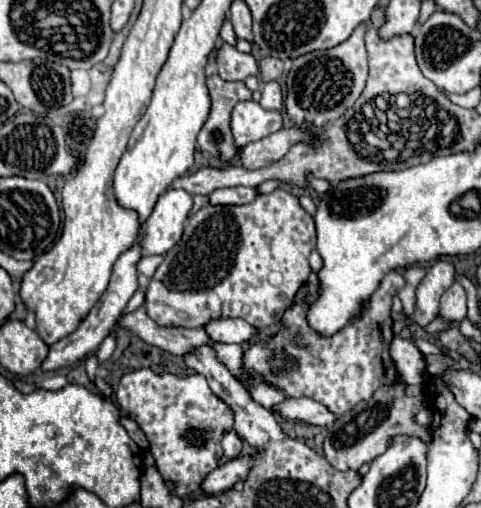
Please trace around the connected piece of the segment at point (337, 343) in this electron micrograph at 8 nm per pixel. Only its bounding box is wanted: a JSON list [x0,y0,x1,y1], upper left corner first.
[244,271,404,415]

